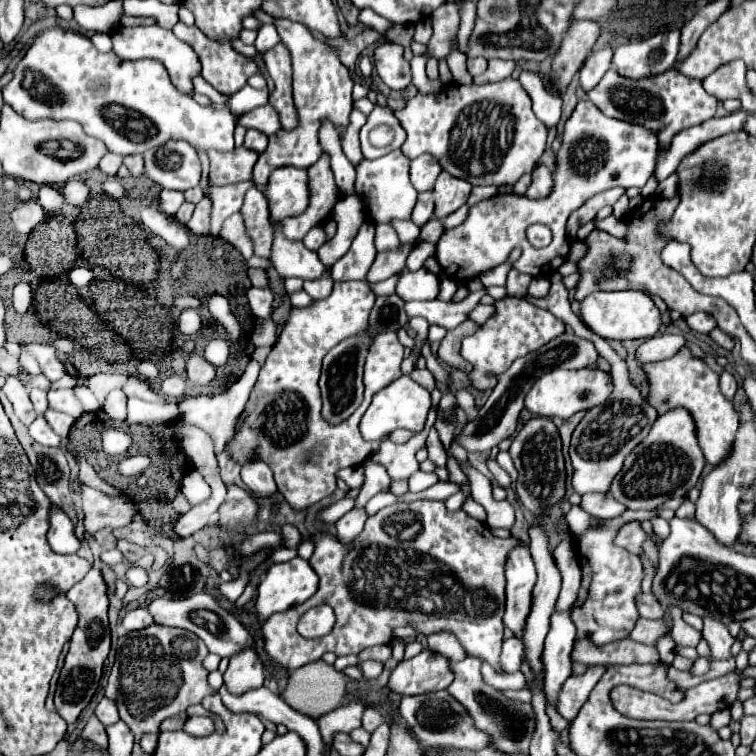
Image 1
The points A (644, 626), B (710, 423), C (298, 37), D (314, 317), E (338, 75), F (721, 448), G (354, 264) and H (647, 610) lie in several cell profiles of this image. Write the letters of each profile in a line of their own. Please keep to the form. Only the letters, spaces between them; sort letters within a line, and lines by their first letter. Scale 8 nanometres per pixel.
A
B F
C E
D
G
H

